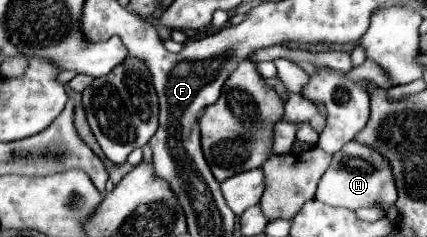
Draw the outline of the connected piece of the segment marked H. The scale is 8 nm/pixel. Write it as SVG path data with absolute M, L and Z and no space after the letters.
M351 141L339 153L333 155L333 161L327 173L321 177L315 197L325 205L343 207L349 211L357 211L361 207L375 207L381 203L395 203L397 187L393 179L393 169L389 161L373 147L359 141Z

